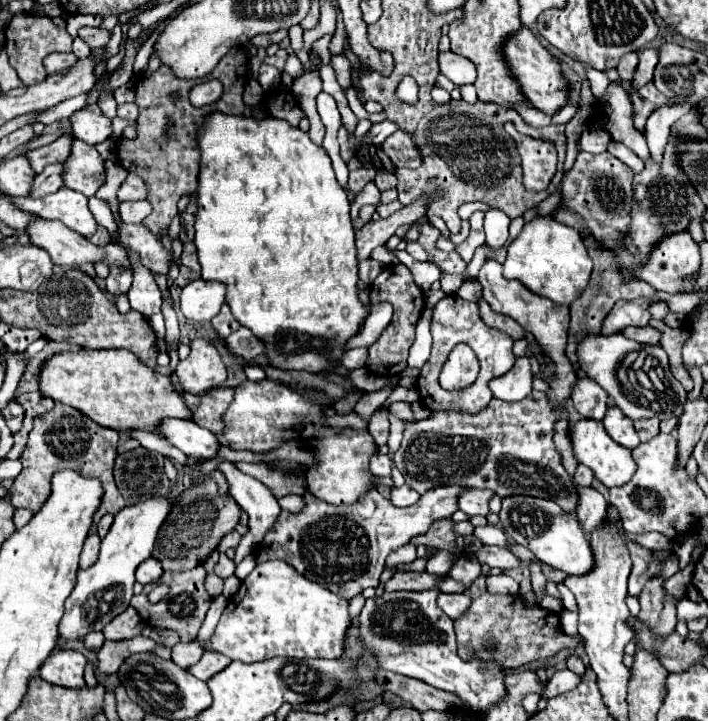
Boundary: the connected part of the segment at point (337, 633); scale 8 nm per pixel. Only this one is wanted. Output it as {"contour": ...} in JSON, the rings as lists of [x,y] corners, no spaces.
{"contour":[[[276,559],[254,567],[232,597],[232,605],[228,601],[212,637],[196,641],[204,651],[218,651],[244,663],[272,657],[338,659],[344,653],[344,639],[350,625],[348,599],[308,581],[292,565]]]}

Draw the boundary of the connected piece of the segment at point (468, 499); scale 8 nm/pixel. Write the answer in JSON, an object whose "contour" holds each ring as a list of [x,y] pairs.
{"contour":[[[466,489],[460,495],[458,505],[470,517],[472,515],[488,515],[490,513],[488,503],[492,497],[494,497],[494,491],[490,491],[490,489]]]}

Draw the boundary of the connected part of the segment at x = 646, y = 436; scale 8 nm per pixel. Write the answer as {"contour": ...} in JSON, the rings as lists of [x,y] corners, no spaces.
{"contour":[[[656,417],[654,419],[646,419],[646,421],[634,421],[634,429],[636,429],[636,433],[638,433],[638,437],[640,437],[642,443],[650,441],[652,437],[656,437],[660,433],[658,423],[660,421]]]}

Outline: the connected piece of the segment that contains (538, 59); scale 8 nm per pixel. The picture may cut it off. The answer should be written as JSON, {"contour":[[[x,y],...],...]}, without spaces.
{"contour":[[[528,27],[520,29],[514,37],[510,37],[504,43],[504,55],[506,55],[506,61],[508,61],[514,77],[522,85],[524,95],[532,101],[532,105],[536,109],[540,109],[546,115],[554,115],[558,109],[562,109],[562,105],[566,105],[566,101],[570,99],[572,85],[564,77],[560,63],[548,53],[546,47],[542,47],[542,43],[532,35],[532,31]]]}

